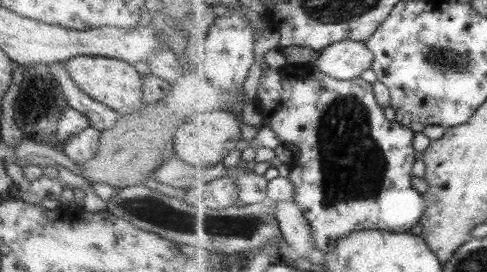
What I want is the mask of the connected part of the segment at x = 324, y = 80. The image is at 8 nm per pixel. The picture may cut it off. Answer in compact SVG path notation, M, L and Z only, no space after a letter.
M267 64L263 65L263 75L257 93L256 99L259 112L264 117L264 125L272 127L281 142L290 142L300 148L300 154L297 166L293 166L289 177L293 180L293 184L297 186L298 205L303 209L303 213L309 219L313 228L313 236L315 236L315 244L317 248L327 252L331 243L335 243L337 239L359 231L361 229L387 229L391 232L409 232L411 228L415 228L417 224L422 222L422 218L426 215L426 208L429 207L426 196L414 185L413 166L417 162L417 150L413 146L415 142L415 129L409 128L407 125L401 124L399 121L391 121L385 114L385 107L377 102L375 96L374 84L367 82L362 77L353 80L339 80L334 76L325 74L323 70L317 70L313 66L302 66L288 64L282 70L274 69Z

